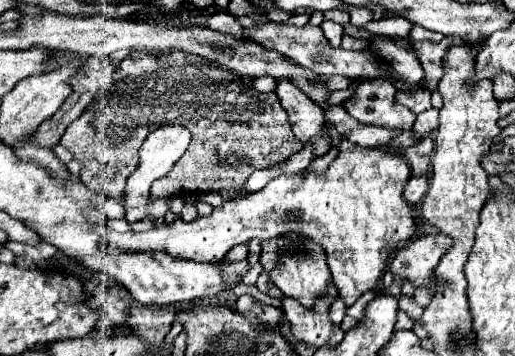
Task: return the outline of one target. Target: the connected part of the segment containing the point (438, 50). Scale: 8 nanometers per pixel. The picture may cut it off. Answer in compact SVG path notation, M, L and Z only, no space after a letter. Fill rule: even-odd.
M445 36L441 42L417 42L413 46L413 52L417 54L421 68L425 70L425 82L427 88L431 92L437 90L437 84L443 76L443 58L449 52L451 46L459 46L465 44L465 40L461 40L459 36Z

